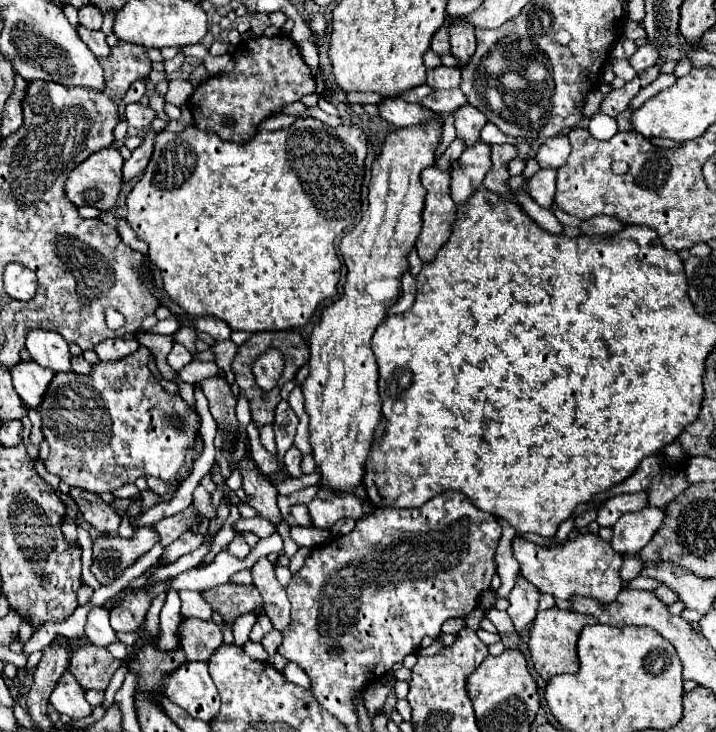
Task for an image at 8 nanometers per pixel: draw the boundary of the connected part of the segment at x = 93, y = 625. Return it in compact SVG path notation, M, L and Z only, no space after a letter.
M101 606L91 608L91 612L87 614L85 636L95 646L109 646L109 644L117 642L115 630L109 626L109 612L105 608L101 608Z

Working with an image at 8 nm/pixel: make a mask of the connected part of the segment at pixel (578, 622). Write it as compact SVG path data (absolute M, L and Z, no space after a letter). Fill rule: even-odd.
M549 608L535 616L531 634L529 634L529 652L531 652L533 668L545 682L549 682L557 674L575 674L579 670L575 646L577 646L581 628L587 624L597 624L597 620L583 616L579 612L573 612L573 610L567 612L567 610L559 610L559 608Z

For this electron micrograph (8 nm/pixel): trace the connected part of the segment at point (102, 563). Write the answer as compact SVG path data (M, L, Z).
M153 526L137 528L133 538L121 538L121 536L111 536L111 534L99 536L99 538L93 540L93 566L91 566L91 574L97 578L97 582L101 586L107 586L115 578L119 578L125 568L129 568L143 554L147 554L155 544L157 544L157 534L153 534Z

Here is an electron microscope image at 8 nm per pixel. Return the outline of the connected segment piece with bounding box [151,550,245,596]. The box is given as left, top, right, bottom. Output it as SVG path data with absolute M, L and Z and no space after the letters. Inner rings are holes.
M223 550L223 552L217 554L217 558L213 560L213 564L209 564L207 568L193 568L193 570L187 570L187 572L175 576L173 582L165 580L165 582L157 584L151 590L151 596L157 596L167 586L173 586L177 590L189 588L189 590L195 590L195 592L209 590L209 588L215 588L219 584L229 582L229 578L233 574L237 574L239 570L243 570L243 568L245 568L243 560L237 560L233 554L229 554L227 550Z

